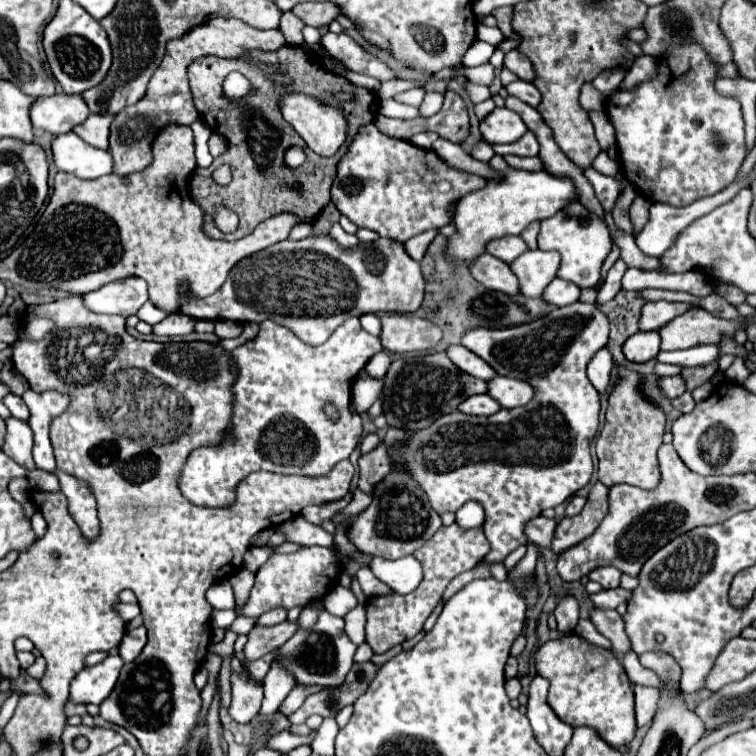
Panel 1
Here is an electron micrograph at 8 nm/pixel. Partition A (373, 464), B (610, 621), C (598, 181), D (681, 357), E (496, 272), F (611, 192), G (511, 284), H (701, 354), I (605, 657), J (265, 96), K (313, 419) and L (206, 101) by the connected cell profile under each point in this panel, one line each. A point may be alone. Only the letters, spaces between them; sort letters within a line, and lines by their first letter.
A
B
C F
D H
E G
I
J L
K

